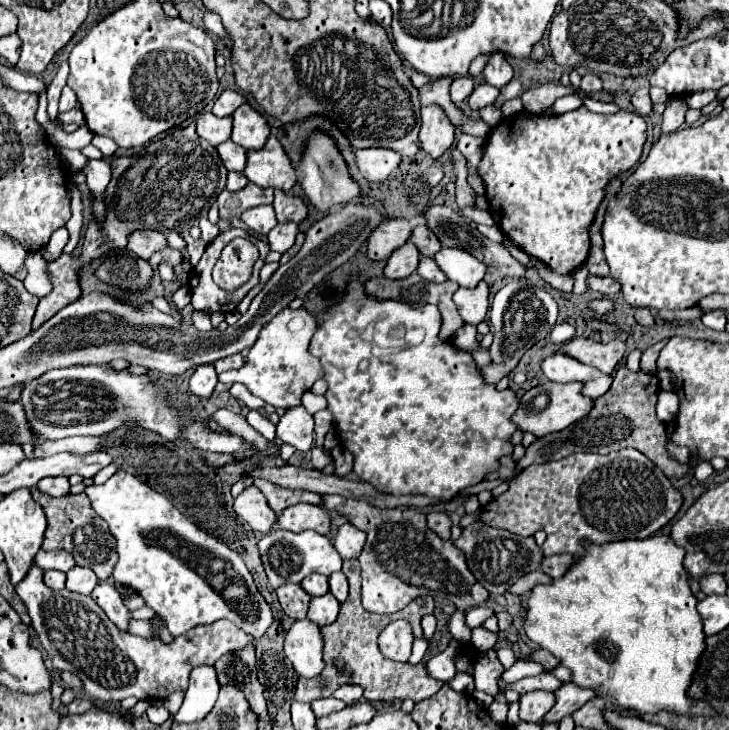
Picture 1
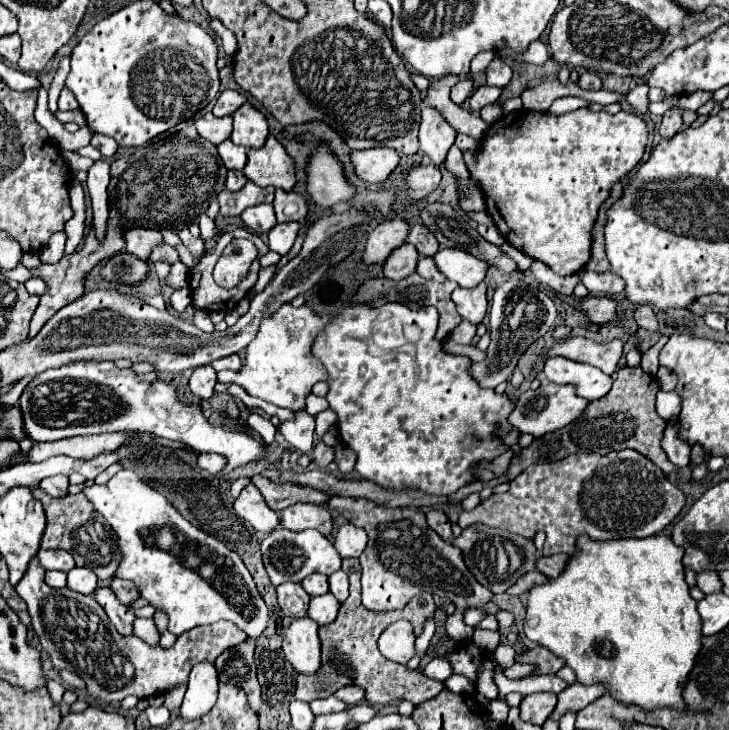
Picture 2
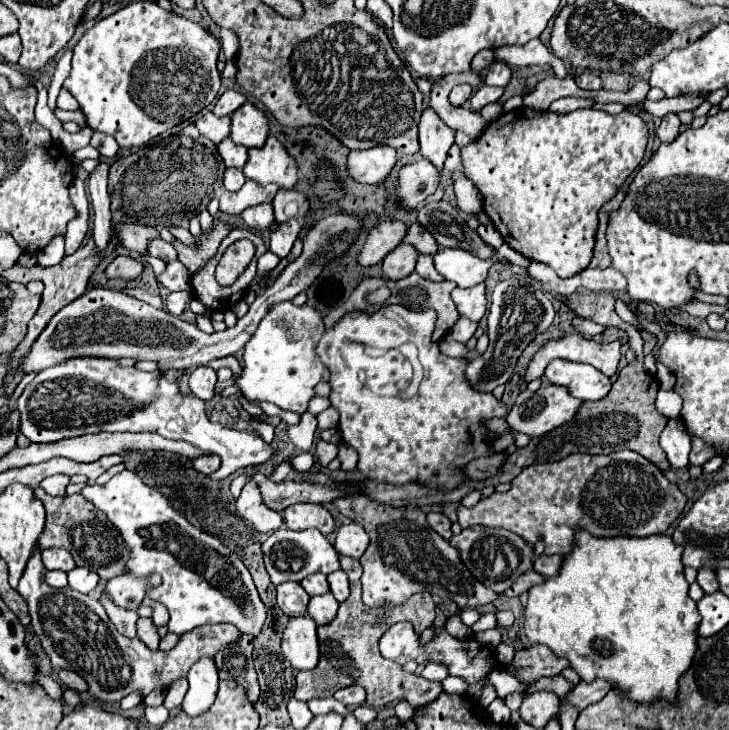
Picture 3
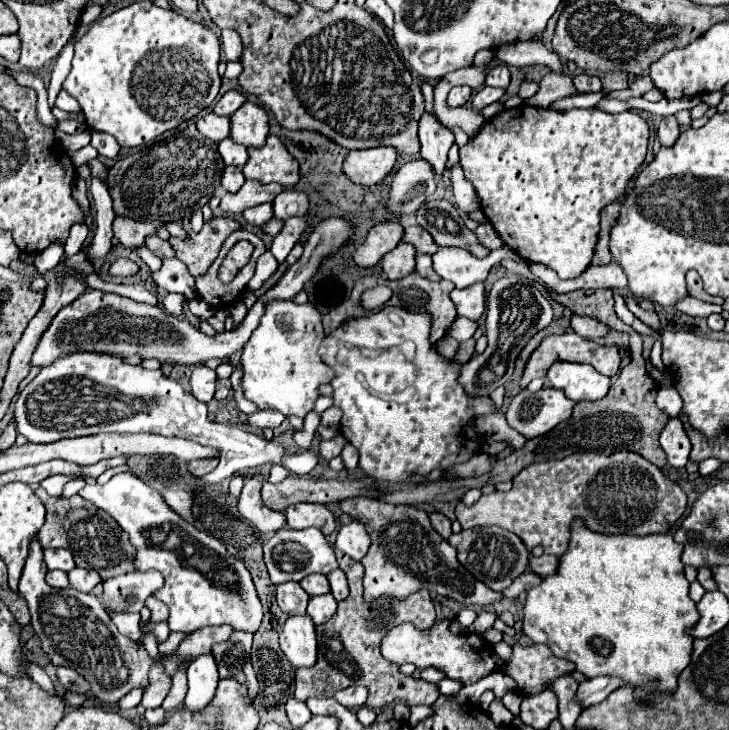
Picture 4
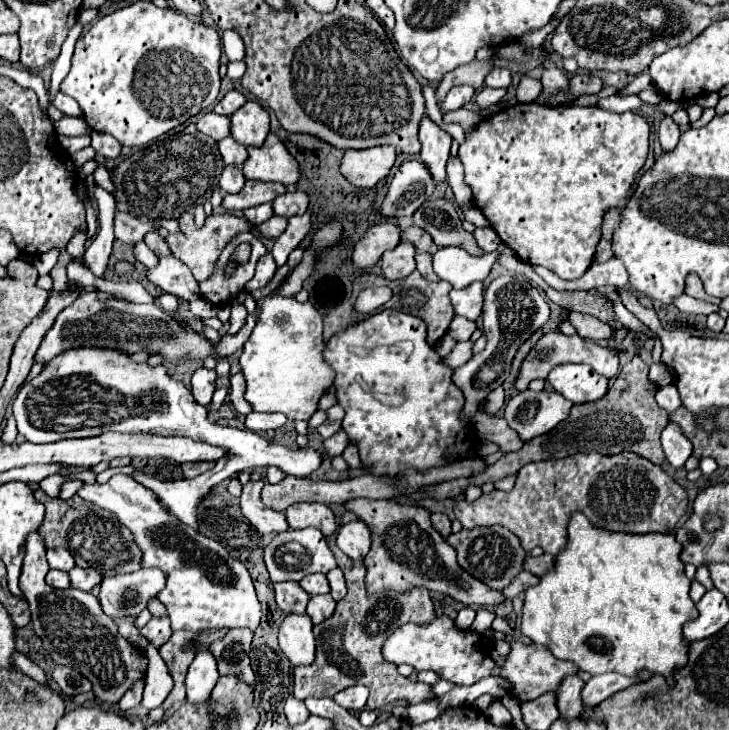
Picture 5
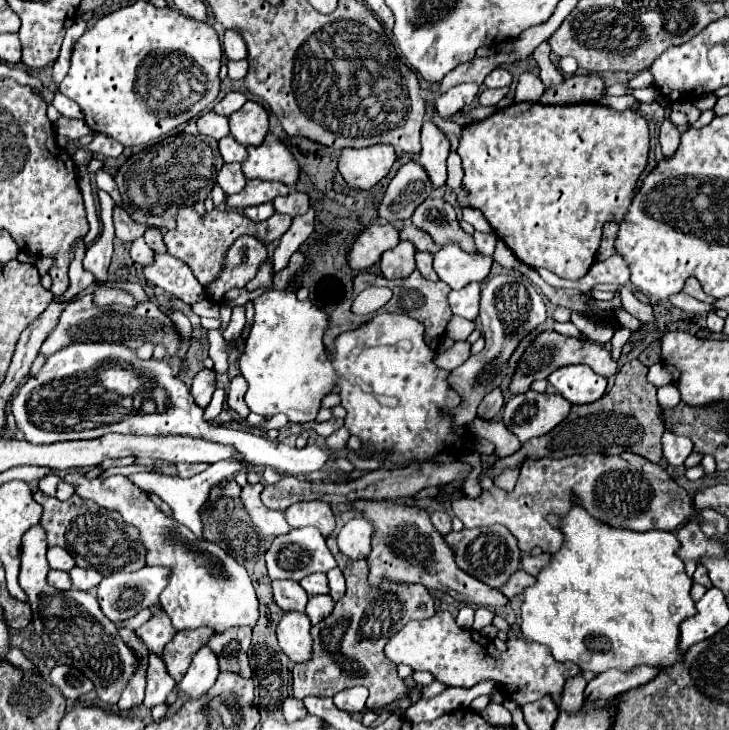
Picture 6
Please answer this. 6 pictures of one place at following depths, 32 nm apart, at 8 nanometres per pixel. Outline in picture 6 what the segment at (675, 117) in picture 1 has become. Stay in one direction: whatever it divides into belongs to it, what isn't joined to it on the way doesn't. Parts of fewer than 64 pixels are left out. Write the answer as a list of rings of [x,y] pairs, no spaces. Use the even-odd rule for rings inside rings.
[[[664,120],[664,122],[662,122],[662,128],[660,128],[662,154],[664,154],[666,158],[672,158],[674,152],[678,150],[678,144],[680,144],[680,132],[676,130],[676,126],[674,126],[670,120]]]

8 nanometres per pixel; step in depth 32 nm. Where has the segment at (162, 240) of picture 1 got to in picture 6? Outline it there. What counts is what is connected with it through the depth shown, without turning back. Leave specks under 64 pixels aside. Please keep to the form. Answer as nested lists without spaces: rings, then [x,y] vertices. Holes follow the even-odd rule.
[[[114,206],[114,228],[116,228],[116,236],[118,236],[122,242],[132,242],[134,238],[142,236],[142,232],[144,232],[148,226],[134,222],[134,220],[126,214],[124,208]]]

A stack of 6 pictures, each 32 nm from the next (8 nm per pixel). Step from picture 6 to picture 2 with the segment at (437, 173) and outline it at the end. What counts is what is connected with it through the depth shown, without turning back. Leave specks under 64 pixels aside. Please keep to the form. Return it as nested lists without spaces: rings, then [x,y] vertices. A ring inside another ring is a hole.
[[[426,106],[422,110],[420,120],[420,152],[426,154],[436,166],[440,166],[454,144],[456,130],[436,112],[434,108]]]

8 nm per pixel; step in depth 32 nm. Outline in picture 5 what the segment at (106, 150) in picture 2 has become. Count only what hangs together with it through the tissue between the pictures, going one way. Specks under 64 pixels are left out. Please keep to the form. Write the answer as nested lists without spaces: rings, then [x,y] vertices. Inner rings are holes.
[[[92,132],[92,144],[90,144],[96,154],[100,154],[102,158],[118,158],[122,146],[120,142],[116,142],[112,136],[108,134],[100,134],[100,132]]]

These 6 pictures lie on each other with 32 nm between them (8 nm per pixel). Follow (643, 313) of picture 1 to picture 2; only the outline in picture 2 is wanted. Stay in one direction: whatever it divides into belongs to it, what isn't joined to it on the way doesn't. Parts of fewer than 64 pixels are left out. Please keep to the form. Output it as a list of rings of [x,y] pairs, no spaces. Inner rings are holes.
[[[638,305],[634,312],[634,319],[638,326],[649,331],[658,331],[659,325],[650,305]]]

